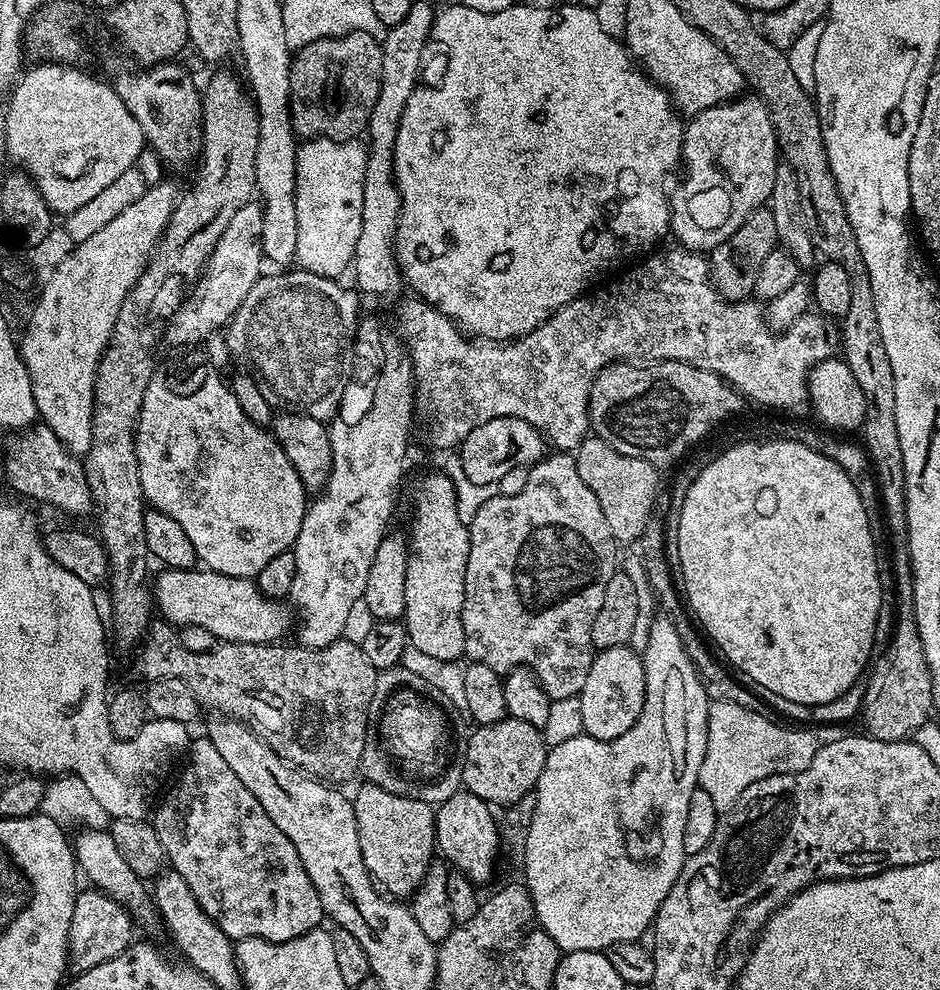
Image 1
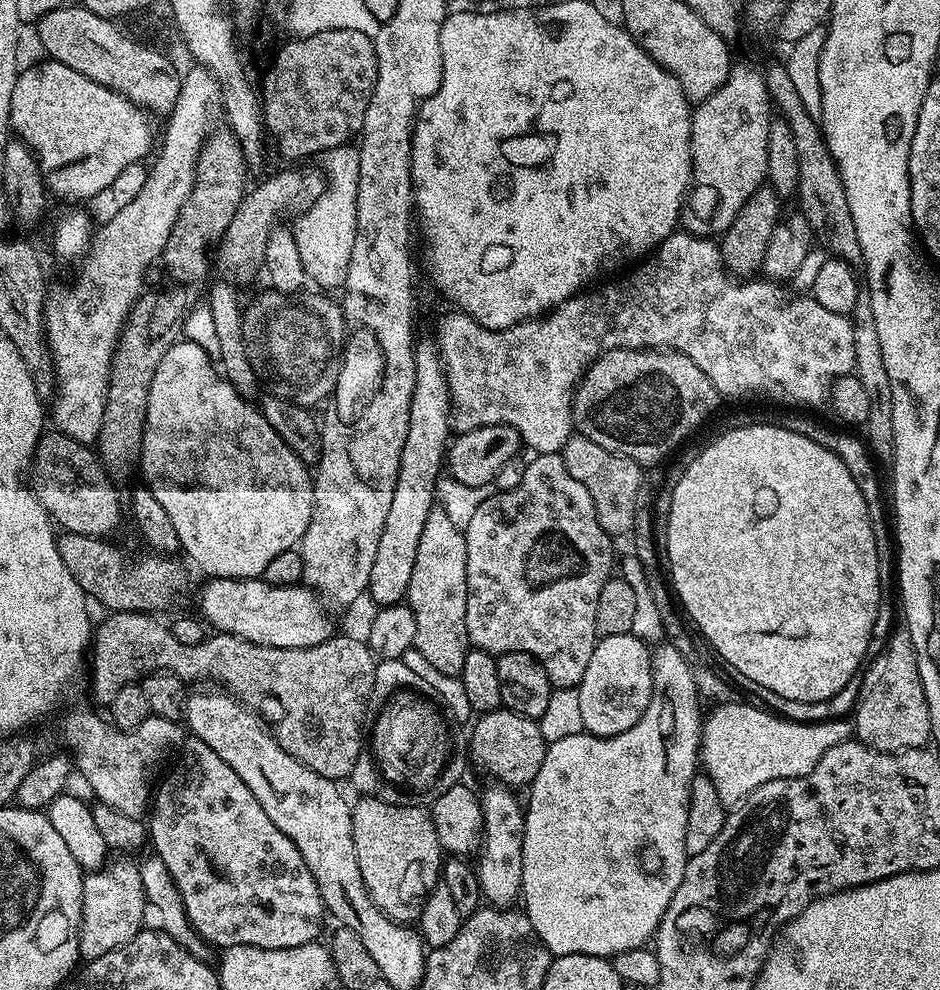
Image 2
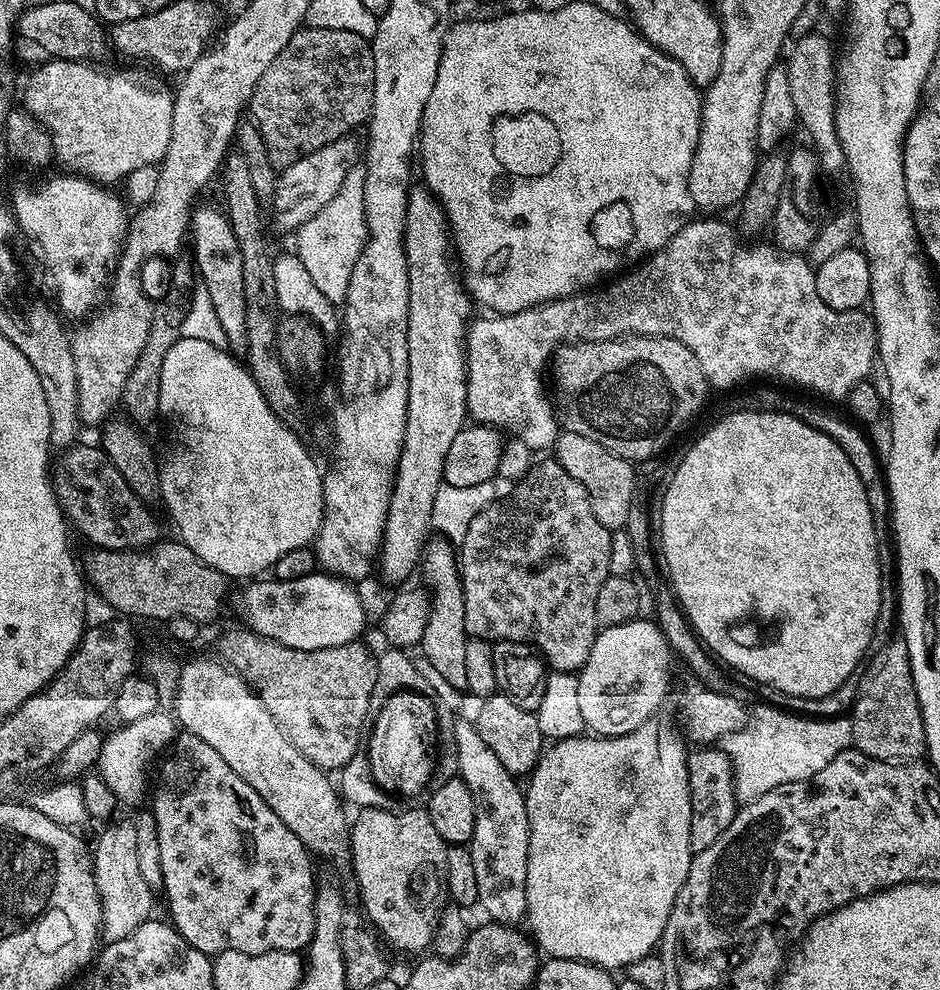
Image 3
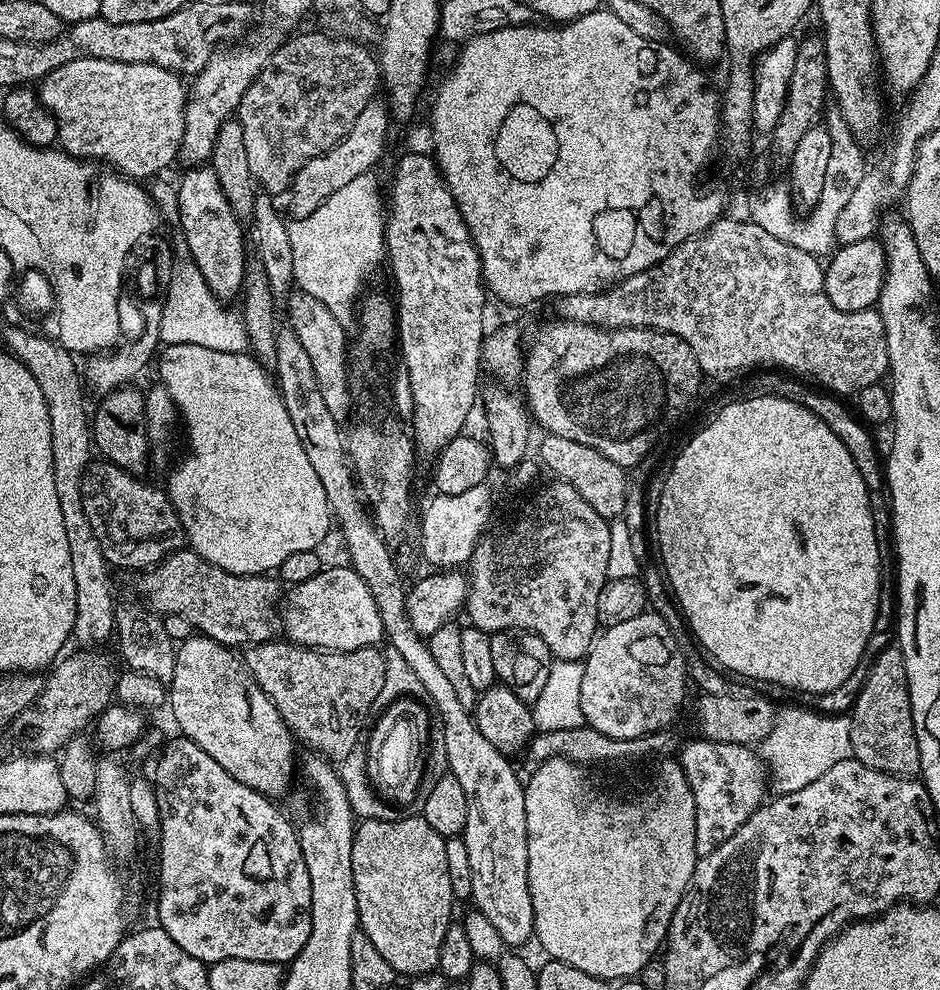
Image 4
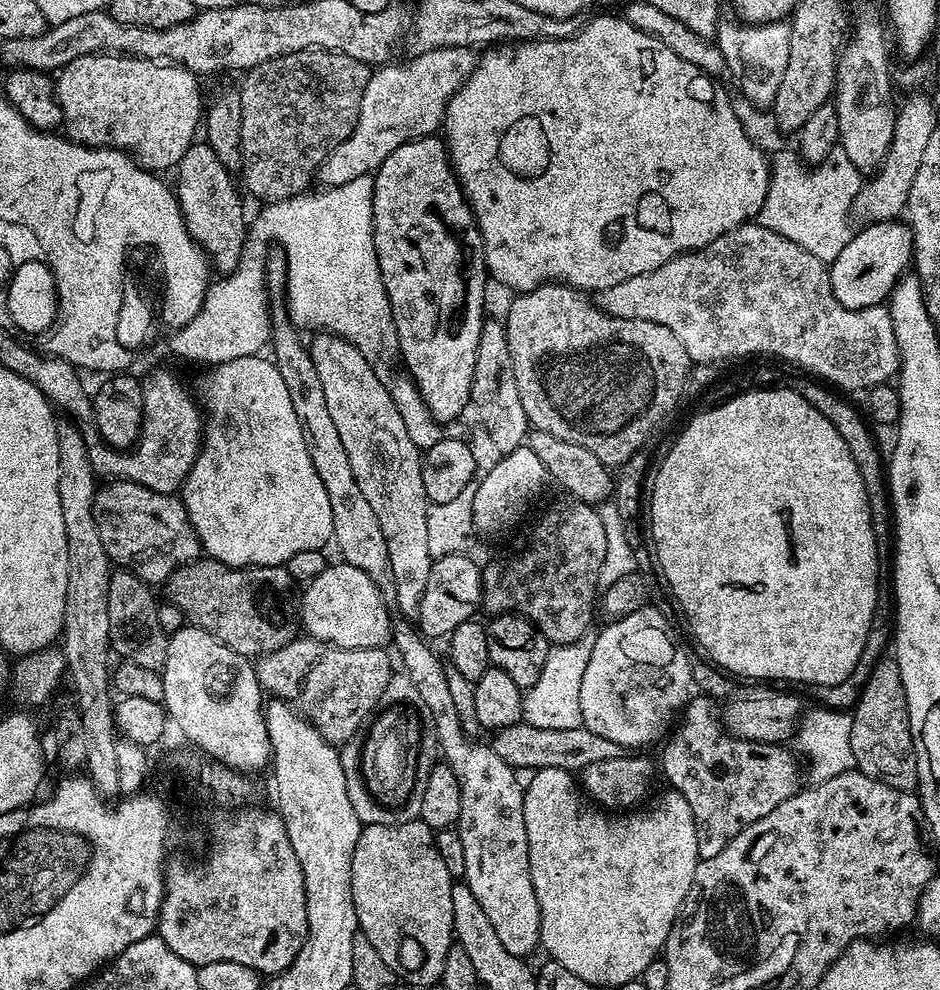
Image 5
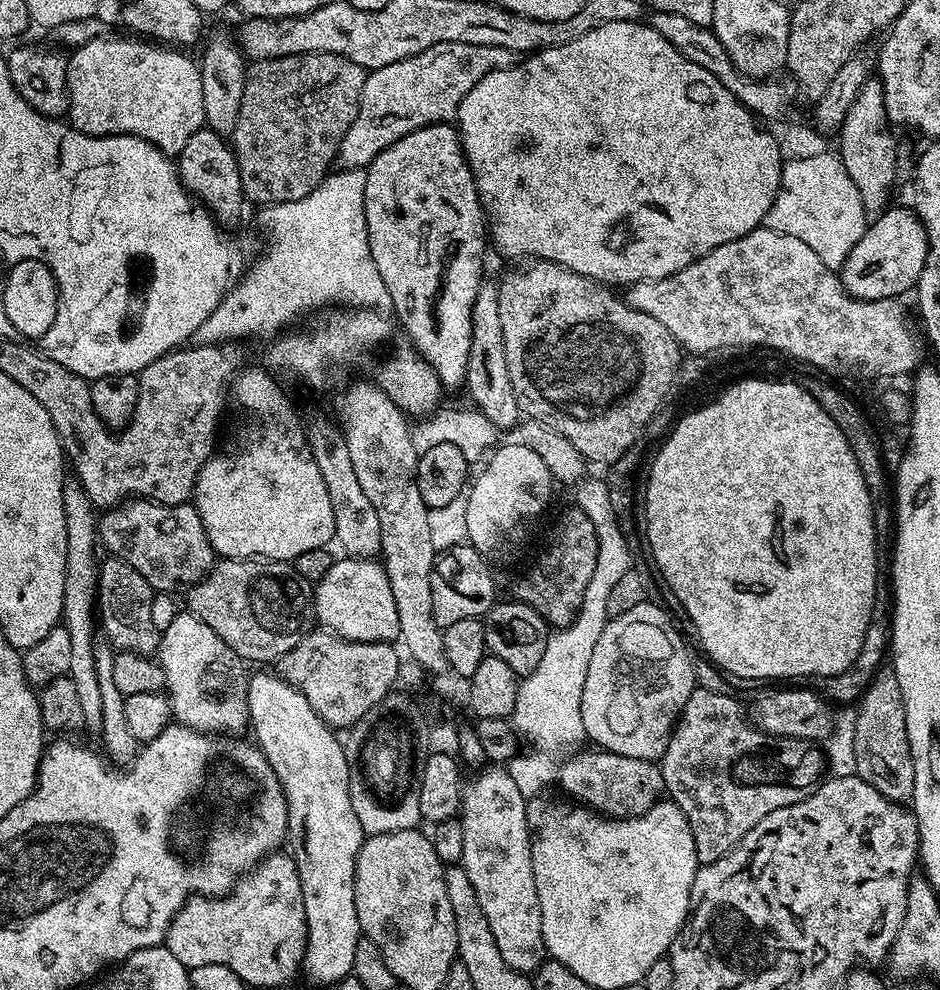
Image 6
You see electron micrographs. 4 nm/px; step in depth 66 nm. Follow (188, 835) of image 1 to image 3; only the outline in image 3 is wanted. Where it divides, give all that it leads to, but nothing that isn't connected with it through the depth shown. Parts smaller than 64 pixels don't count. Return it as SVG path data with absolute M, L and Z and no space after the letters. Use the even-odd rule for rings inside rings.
M181 731L167 756L168 761L160 768L160 781L157 782L156 793L152 796L150 811L154 814L158 830L158 858L164 883L162 895L168 903L166 916L172 927L178 930L178 934L182 934L182 938L186 938L186 942L190 942L190 946L194 946L194 950L202 950L209 958L215 958L226 950L242 950L242 954L266 954L300 952L307 949L314 934L314 906L318 880L317 877L312 877L313 857L298 838L298 834L294 834L290 826L286 826L286 822L282 822L282 818L278 818L278 814L274 814L274 810L270 810L270 806L262 802L258 790L254 790L254 786L246 786L246 782L242 782L242 778L238 778L238 774L234 774L234 770L226 766L226 761L208 743L202 742L202 738L198 738L198 734Z

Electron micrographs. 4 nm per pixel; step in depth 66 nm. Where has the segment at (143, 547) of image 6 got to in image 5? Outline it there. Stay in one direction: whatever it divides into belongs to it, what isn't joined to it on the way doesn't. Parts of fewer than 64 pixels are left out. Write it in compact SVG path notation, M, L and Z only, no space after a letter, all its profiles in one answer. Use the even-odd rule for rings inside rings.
M109 479L97 487L92 510L108 559L149 586L163 585L175 568L191 564L201 555L200 540L179 495L155 492L129 480Z

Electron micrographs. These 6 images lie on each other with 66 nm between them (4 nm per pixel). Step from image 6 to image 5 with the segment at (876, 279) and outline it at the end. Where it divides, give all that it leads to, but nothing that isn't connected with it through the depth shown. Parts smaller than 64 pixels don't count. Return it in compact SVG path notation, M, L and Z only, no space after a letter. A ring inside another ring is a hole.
M899 219L865 223L864 229L853 231L842 246L842 254L834 258L828 268L828 277L834 298L850 310L862 310L875 304L884 304L891 296L900 277L909 271L914 260L912 229Z

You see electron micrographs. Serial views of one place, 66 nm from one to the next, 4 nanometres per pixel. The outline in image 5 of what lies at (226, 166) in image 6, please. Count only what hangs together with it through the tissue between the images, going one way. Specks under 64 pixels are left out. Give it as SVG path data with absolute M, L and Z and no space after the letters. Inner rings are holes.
M193 142L186 150L186 154L182 154L182 158L177 162L174 175L176 175L176 184L174 183L176 200L180 204L184 225L192 236L193 242L204 251L209 265L215 271L216 268L224 272L220 274L231 274L237 271L241 267L240 259L244 256L244 239L248 236L248 228L244 225L244 204L240 201L242 192L237 181L236 184L232 181L233 173L226 166L222 166L218 154L210 150L207 142Z

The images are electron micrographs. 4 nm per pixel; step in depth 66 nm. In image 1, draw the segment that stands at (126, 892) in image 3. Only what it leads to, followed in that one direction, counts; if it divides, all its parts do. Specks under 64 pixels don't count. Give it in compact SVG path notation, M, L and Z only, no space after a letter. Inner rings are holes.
M77 891L74 918L70 918L68 959L71 971L76 974L98 966L98 962L106 962L114 958L114 954L122 954L122 950L126 950L134 940L132 936L134 921L128 915L128 911L104 892L87 891Z

